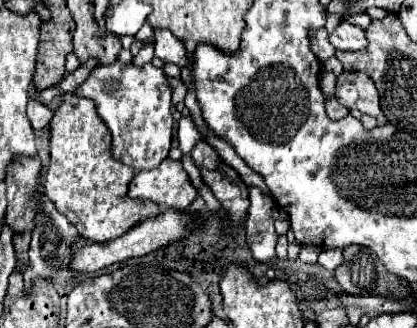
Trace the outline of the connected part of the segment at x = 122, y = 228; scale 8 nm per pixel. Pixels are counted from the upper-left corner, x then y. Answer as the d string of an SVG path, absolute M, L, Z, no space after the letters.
M66 94L60 108L54 112L54 118L50 122L50 164L44 174L44 190L46 196L56 204L58 212L62 212L70 224L76 226L78 234L82 238L88 238L92 242L108 242L116 240L118 236L126 234L136 222L158 216L158 204L146 200L132 200L128 198L128 184L134 178L134 170L130 166L124 166L120 160L112 158L112 136L110 130L102 124L102 118L98 116L92 100L80 98L74 94Z

